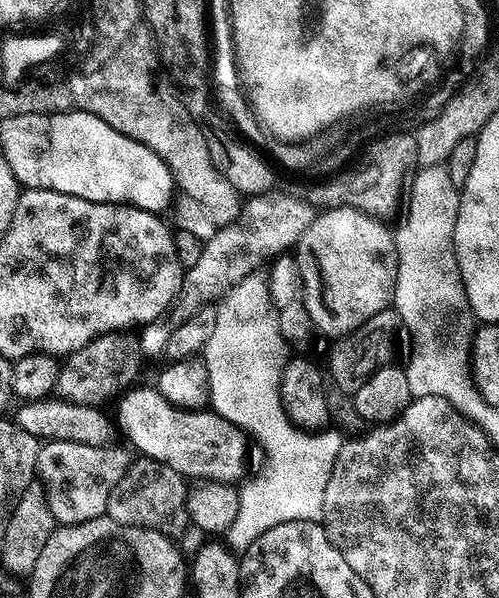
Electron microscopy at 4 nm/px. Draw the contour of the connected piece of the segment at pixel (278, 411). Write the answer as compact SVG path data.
M254 272L242 279L237 286L231 287L216 303L217 319L213 326L212 337L206 340L201 359L209 372L209 401L212 411L237 425L259 442L267 452L267 462L255 477L244 479L239 488L239 509L237 518L233 518L233 526L225 533L225 543L232 552L246 552L265 530L273 530L273 526L281 526L281 522L294 520L323 519L325 506L325 486L329 486L329 474L333 474L333 462L337 462L337 454L341 450L344 437L335 430L317 430L309 433L299 429L288 418L287 411L280 400L280 380L284 366L291 359L291 347L284 340L278 325L277 312L272 305L268 292L266 277Z

